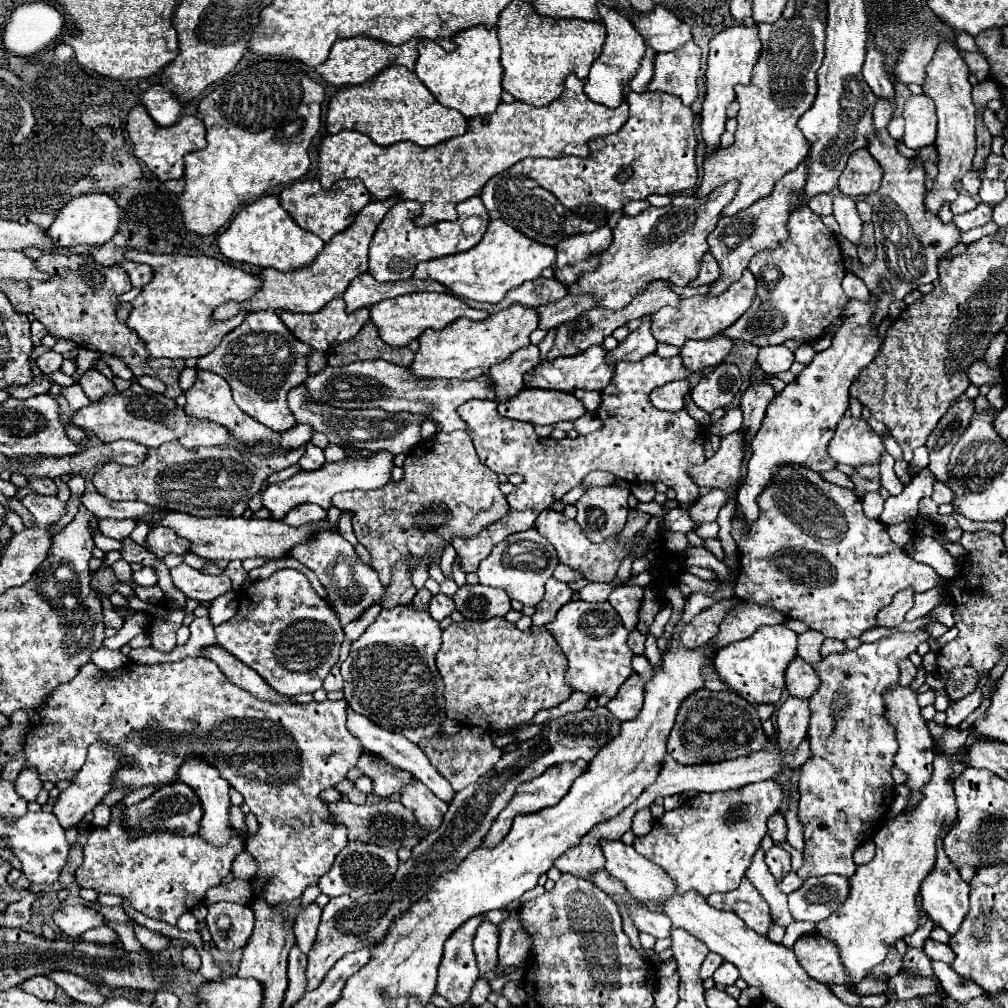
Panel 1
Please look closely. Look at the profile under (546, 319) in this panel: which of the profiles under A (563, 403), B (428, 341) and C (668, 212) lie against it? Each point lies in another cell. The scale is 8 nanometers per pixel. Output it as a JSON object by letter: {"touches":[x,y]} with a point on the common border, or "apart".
{"A":"apart","B":{"touches":[537,316]},"C":{"touches":[583,295]}}

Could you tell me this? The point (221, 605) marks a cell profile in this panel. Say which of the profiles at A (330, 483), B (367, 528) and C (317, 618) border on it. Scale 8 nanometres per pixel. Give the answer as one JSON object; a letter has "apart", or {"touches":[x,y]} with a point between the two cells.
{"A":"apart","B":"apart","C":{"touches":[233,615]}}

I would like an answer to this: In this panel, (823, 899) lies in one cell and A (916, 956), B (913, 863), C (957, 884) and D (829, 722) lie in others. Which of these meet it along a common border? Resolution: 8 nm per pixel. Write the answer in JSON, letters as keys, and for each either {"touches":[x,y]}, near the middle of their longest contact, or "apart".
{"A":"apart","B":{"touches":[838,904]},"C":"apart","D":{"touches":[827,873]}}

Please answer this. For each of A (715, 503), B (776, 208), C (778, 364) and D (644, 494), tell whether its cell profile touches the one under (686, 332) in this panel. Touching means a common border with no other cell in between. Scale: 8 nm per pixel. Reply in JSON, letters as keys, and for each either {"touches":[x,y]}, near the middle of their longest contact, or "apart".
{"A":"apart","B":{"touches":[729,285]},"C":"apart","D":"apart"}

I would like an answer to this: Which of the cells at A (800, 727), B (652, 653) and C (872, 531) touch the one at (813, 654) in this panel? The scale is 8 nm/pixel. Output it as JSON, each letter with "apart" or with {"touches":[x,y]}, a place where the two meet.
{"A":"apart","B":"apart","C":{"touches":[819,631]}}

